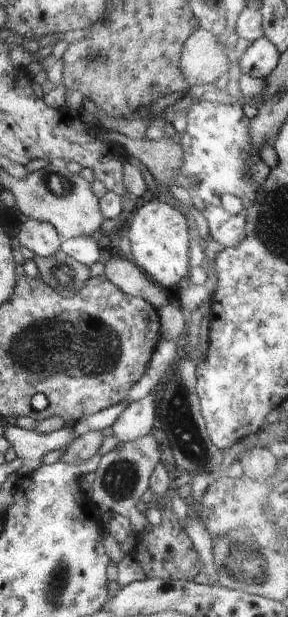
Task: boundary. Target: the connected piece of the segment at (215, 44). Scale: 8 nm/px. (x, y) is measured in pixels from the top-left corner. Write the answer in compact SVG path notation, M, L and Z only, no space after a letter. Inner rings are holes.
M196 29L184 42L180 54L180 70L189 87L198 84L210 84L229 72L227 47L218 42L218 35L202 29Z

